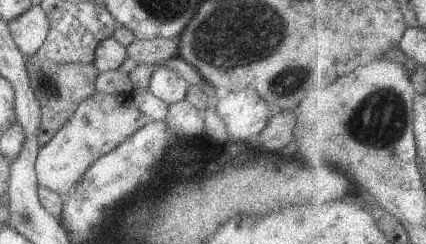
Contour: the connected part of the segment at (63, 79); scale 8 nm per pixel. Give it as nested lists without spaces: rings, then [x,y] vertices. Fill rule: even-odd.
[[[32,54],[27,60],[29,82],[34,90],[35,96],[40,103],[42,125],[38,131],[37,140],[40,147],[45,146],[56,135],[60,128],[74,115],[78,105],[87,97],[96,93],[95,81],[100,73],[99,69],[92,63],[66,63],[57,64],[42,61],[38,56]]]

